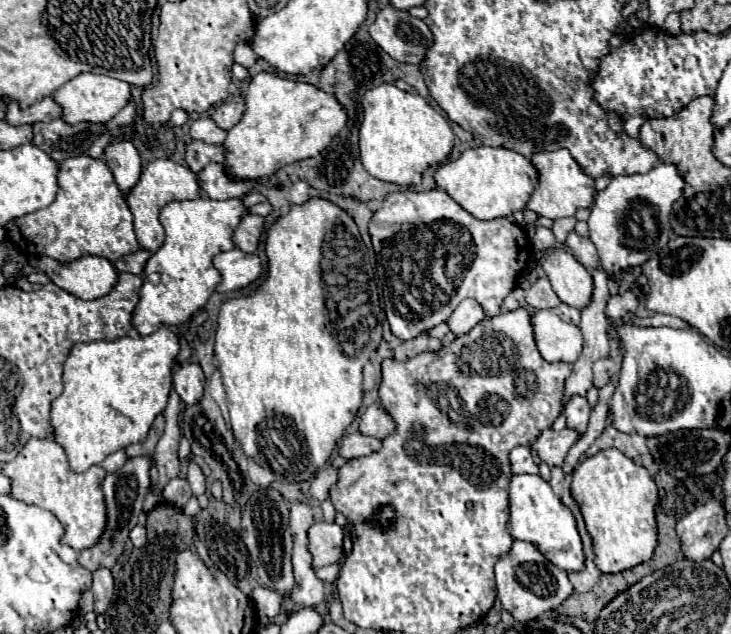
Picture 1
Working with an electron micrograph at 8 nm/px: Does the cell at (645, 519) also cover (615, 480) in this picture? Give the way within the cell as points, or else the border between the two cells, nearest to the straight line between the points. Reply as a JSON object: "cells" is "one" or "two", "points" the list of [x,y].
{"cells":"one","points":[[625,502]]}

